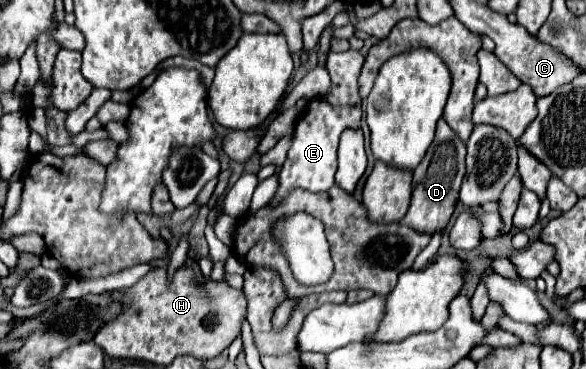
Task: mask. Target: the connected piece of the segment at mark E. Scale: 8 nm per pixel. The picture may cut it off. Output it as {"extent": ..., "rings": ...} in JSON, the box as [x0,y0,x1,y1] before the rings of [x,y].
{"extent":[271,50,363,204],"rings":[[[359,50],[347,52],[329,52],[327,70],[331,74],[333,88],[321,100],[329,102],[333,108],[315,108],[315,100],[309,102],[307,112],[301,116],[301,124],[295,128],[295,140],[287,152],[287,160],[279,172],[279,190],[271,204],[277,204],[291,188],[305,188],[311,192],[321,192],[333,186],[335,172],[337,172],[337,144],[339,136],[345,128],[359,128],[361,126],[361,96],[357,86],[357,74],[361,70],[363,54]]]}

